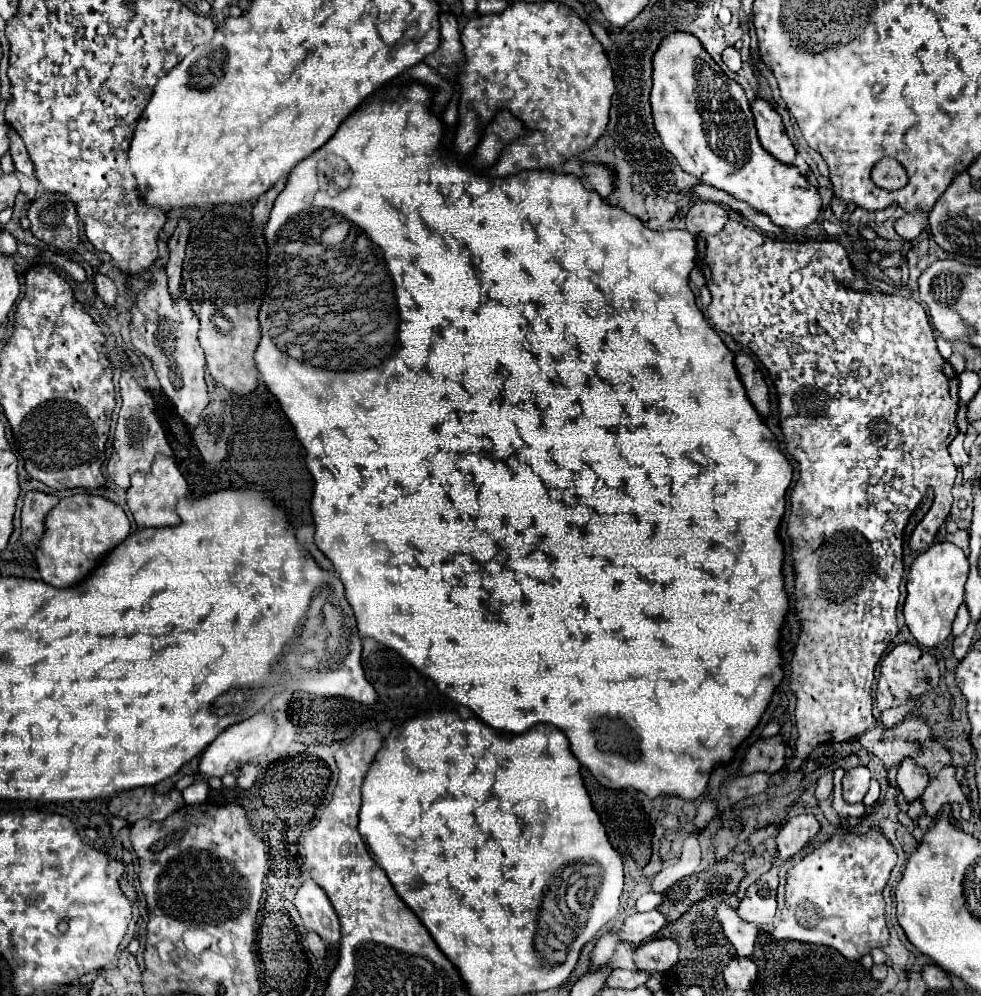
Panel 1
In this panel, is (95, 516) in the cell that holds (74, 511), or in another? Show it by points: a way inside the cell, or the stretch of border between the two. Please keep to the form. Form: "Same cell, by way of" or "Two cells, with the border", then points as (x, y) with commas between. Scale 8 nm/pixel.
Same cell, by way of (84, 512)

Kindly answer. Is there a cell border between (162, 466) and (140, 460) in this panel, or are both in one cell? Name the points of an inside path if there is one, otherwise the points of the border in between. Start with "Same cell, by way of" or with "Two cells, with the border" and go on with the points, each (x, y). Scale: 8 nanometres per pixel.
Two cells, with the border (125, 493), (131, 486), (130, 476), (132, 474), (136, 472), (149, 472), (152, 462), (158, 454), (172, 456)

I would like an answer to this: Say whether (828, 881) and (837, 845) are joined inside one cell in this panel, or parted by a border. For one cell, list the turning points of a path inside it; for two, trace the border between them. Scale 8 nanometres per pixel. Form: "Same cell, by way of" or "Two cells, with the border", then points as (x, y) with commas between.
Same cell, by way of (824, 857)

